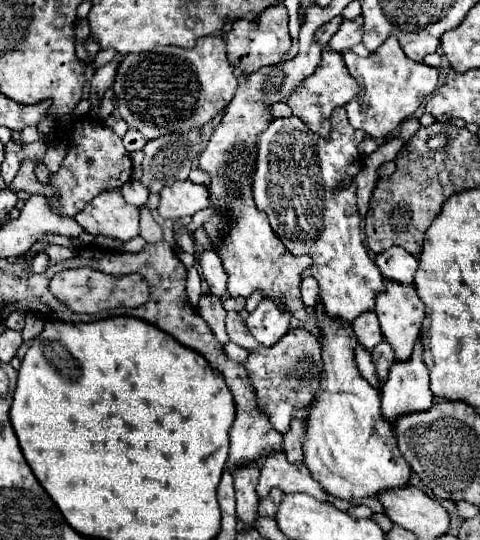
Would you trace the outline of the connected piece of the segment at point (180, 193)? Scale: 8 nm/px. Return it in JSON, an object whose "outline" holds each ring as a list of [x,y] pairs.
{"outline":[[[175,181],[171,187],[161,189],[159,215],[163,219],[193,217],[197,211],[209,207],[209,191],[193,181]]]}

